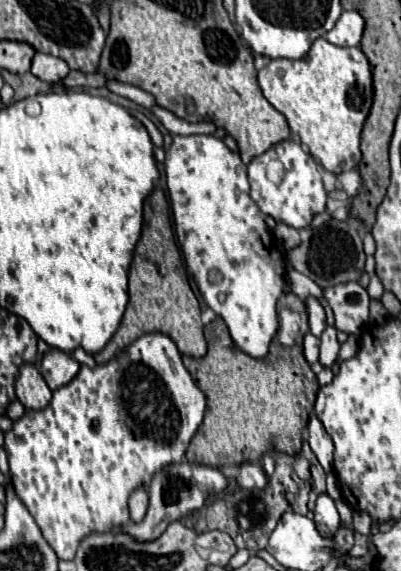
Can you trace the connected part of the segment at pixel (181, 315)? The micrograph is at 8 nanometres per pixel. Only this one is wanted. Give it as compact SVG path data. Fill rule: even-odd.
M159 188L145 200L143 234L141 234L141 238L137 242L135 256L133 256L131 270L129 270L129 304L127 304L127 310L123 314L121 326L117 328L113 338L107 342L107 346L101 352L93 354L95 362L97 364L105 364L107 360L111 360L111 356L115 356L119 350L127 348L131 342L135 342L141 334L147 334L147 332L161 332L161 334L169 336L177 344L177 350L181 354L185 354L185 356L201 358L207 352L207 344L205 344L205 338L203 338L203 322L201 322L199 302L197 302L197 298L195 298L195 294L193 294L193 290L189 286L187 272L185 272L185 266L183 266L183 260L181 260L181 252L179 252L179 248L175 244L175 238L173 238L167 198L165 198L165 194Z

